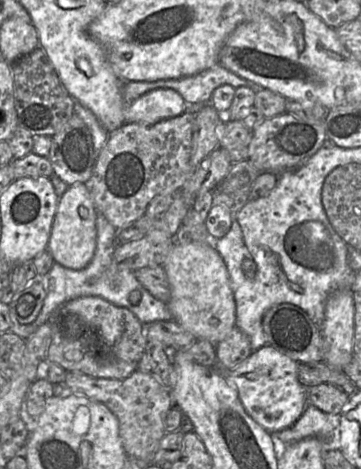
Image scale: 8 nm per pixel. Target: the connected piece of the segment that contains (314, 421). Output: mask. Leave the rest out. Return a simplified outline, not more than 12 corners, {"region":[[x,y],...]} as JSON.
{"region":[[310,404],[291,427],[271,435],[286,444],[318,438],[340,449],[339,429]]}

